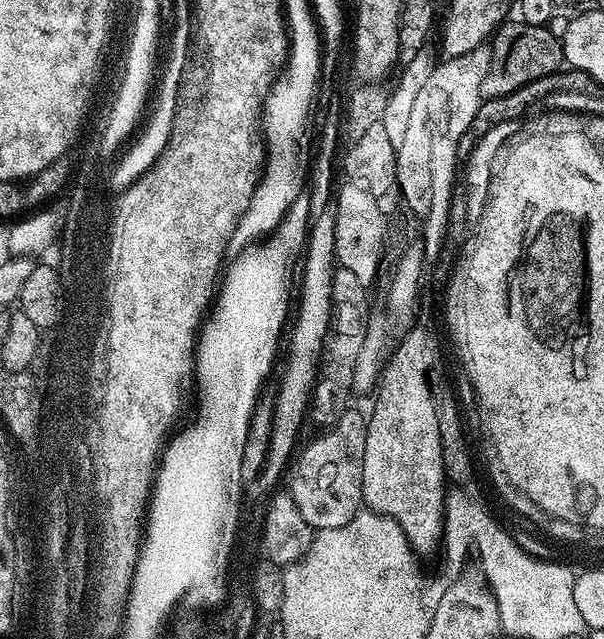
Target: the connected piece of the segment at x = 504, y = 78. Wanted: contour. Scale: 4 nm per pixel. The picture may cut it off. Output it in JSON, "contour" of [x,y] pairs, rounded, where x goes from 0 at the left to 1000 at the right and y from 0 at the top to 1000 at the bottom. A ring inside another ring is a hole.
{"contour":[[[828,39],[811,67],[813,105],[796,131],[796,144],[806,156],[856,147],[873,133],[924,116],[934,102],[930,64],[921,56],[917,59],[906,41],[839,39]]]}

